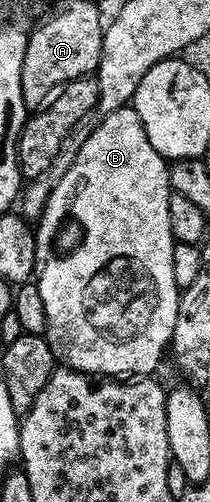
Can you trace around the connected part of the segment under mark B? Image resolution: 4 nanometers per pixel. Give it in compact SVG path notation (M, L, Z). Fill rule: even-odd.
M127 104L116 112L105 115L99 126L90 131L88 140L80 148L76 160L60 176L60 180L52 188L42 214L36 220L34 239L36 240L36 264L34 272L40 288L40 296L44 300L44 316L46 317L45 340L52 348L55 363L82 374L91 376L150 376L162 362L162 353L167 353L172 332L176 328L176 312L180 287L176 284L176 276L172 276L172 252L174 237L172 236L172 220L168 220L168 200L172 193L170 188L170 167L167 159L152 148L152 140L148 140L148 132L144 132L144 124L133 105Z

